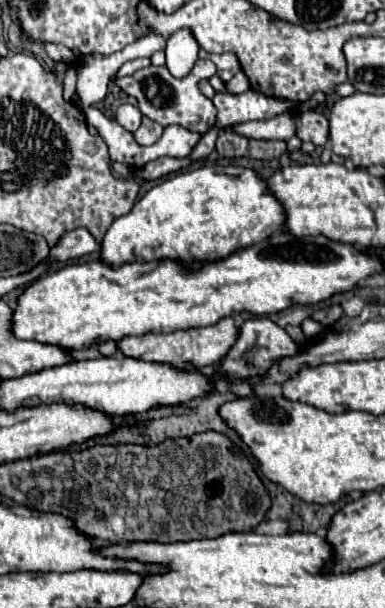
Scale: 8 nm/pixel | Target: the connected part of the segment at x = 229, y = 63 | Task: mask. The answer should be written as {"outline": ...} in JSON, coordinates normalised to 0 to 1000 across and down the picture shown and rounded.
{"outline":[[[517,84],[522,97],[548,97],[564,107],[564,123],[574,127],[574,133],[590,137],[590,130],[600,130],[610,120],[626,117],[626,107],[616,100],[616,94],[605,87],[574,87],[574,90],[553,90],[538,84]]]}

